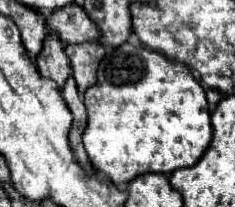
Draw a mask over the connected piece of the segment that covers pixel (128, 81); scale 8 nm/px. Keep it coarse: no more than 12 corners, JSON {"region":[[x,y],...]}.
{"region":[[126,42],[84,94],[114,184],[194,166],[212,138],[190,68]]}

